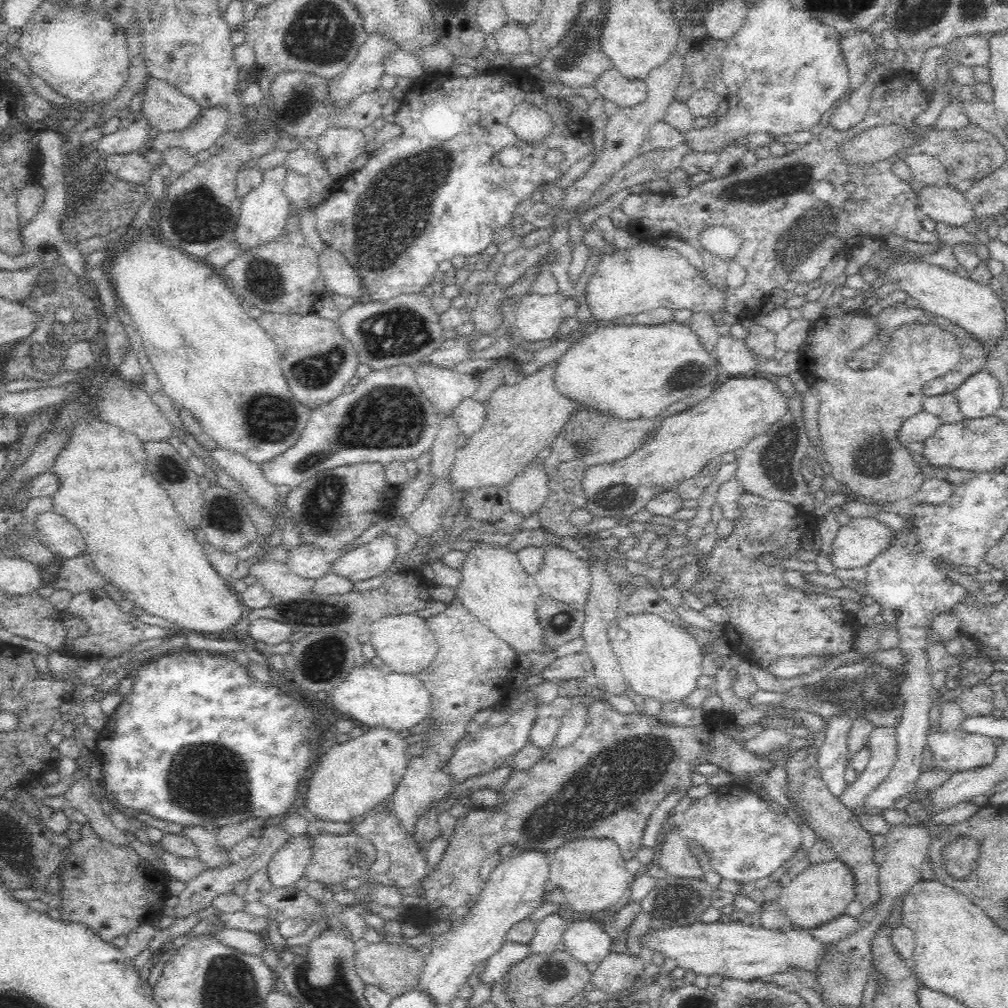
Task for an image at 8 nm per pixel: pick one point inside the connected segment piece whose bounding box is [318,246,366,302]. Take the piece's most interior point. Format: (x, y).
(339, 276)

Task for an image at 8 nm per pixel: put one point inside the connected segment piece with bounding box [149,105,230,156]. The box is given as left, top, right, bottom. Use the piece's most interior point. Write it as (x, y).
(202, 133)

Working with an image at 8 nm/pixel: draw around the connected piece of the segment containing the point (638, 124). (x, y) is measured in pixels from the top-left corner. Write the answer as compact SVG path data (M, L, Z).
M676 48L661 65L654 67L648 72L645 76L646 96L644 100L639 105L630 108L620 107L615 114L609 117L602 152L598 154L598 158L594 160L587 174L579 178L575 184L572 184L572 187L566 188L564 201L561 203L560 208L563 210L576 210L582 202L586 202L588 197L596 192L596 188L600 184L608 182L612 174L618 172L623 164L632 160L636 155L641 154L638 150L647 141L648 129L655 122L665 118L666 109L674 98L675 90L682 80L684 68L685 59L682 58L680 50Z

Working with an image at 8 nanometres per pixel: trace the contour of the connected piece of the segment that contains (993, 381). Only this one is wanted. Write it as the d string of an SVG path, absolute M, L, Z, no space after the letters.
M982 368L953 391L964 418L984 418L1001 408L1003 389L992 372Z

